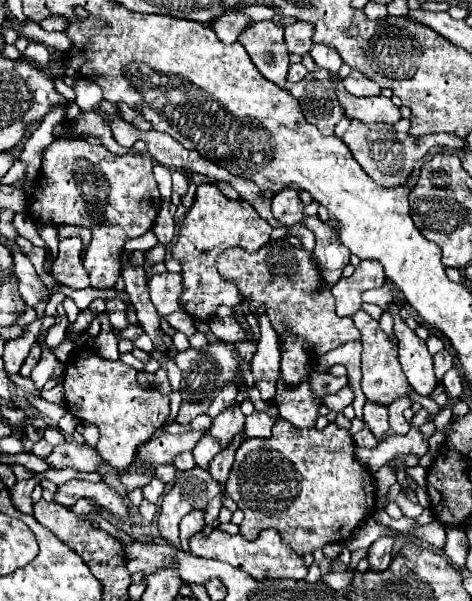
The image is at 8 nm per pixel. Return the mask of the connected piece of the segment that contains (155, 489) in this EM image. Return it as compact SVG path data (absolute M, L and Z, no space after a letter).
M153 477L151 483L143 487L143 497L145 497L147 501L151 501L151 503L159 503L163 491L165 491L165 483L163 483L159 477Z

